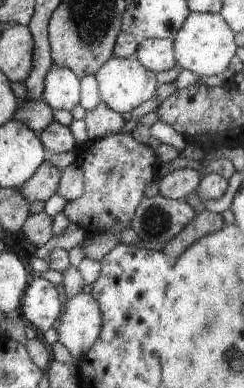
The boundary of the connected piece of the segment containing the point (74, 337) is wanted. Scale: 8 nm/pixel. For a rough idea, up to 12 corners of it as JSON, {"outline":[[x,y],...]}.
{"outline":[[80,291],[60,310],[58,341],[77,359],[98,340],[98,301]]}

